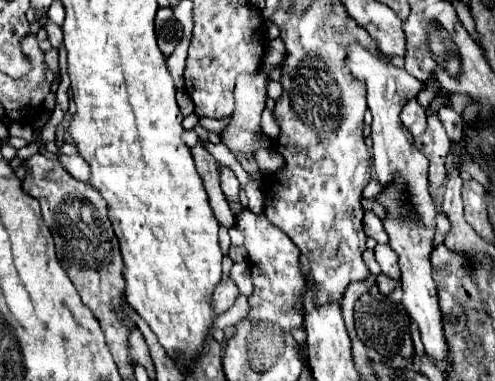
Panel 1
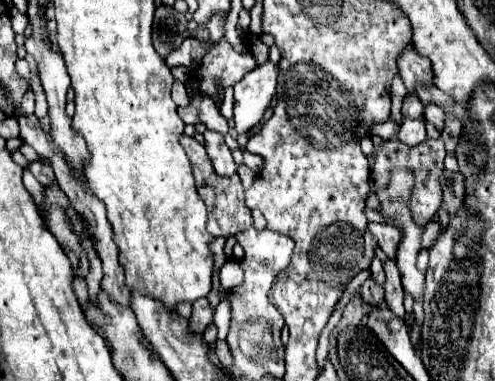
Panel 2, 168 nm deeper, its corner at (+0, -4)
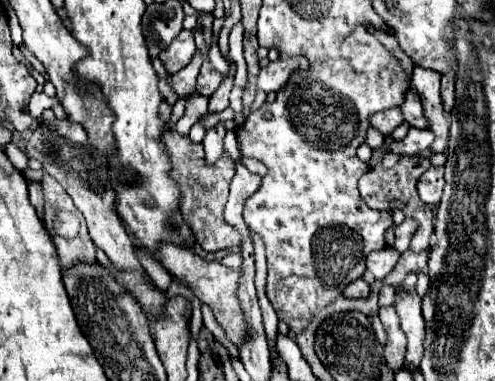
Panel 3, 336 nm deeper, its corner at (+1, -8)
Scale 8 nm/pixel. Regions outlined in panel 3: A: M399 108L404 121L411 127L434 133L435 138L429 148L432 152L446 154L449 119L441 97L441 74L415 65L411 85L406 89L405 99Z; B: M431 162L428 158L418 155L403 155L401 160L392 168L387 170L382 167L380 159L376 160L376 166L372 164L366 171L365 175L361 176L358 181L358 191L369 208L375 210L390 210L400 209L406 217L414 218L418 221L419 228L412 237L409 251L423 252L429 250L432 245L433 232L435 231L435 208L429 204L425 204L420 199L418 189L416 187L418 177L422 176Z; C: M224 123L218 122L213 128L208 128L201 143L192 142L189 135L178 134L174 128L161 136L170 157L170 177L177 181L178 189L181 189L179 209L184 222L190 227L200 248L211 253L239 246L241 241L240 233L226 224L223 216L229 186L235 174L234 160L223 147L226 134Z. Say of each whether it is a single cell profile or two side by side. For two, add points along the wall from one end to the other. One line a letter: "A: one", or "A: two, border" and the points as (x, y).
A: two, border (410, 86), (417, 93), (421, 101), (424, 117), (428, 123), (427, 128)
B: one
C: two, border (201, 142), (205, 159), (208, 163), (212, 163), (225, 151)

